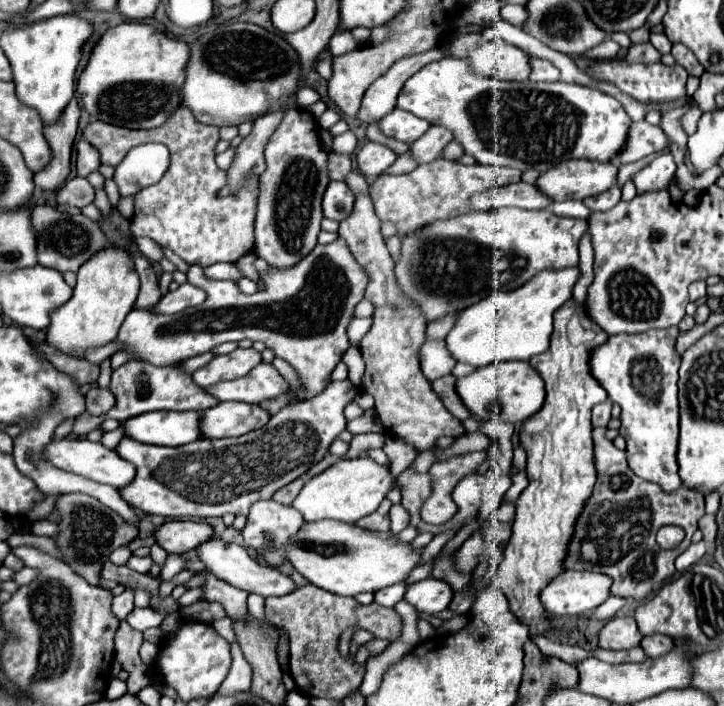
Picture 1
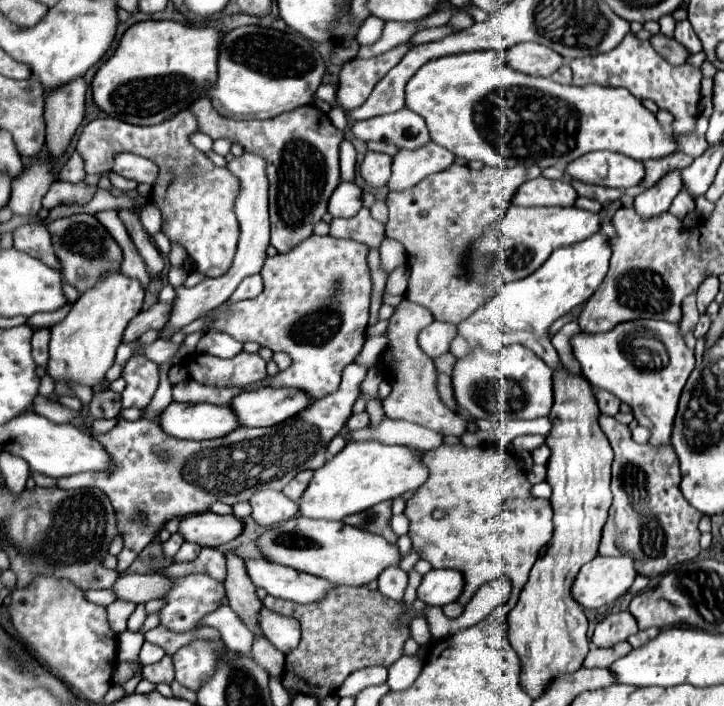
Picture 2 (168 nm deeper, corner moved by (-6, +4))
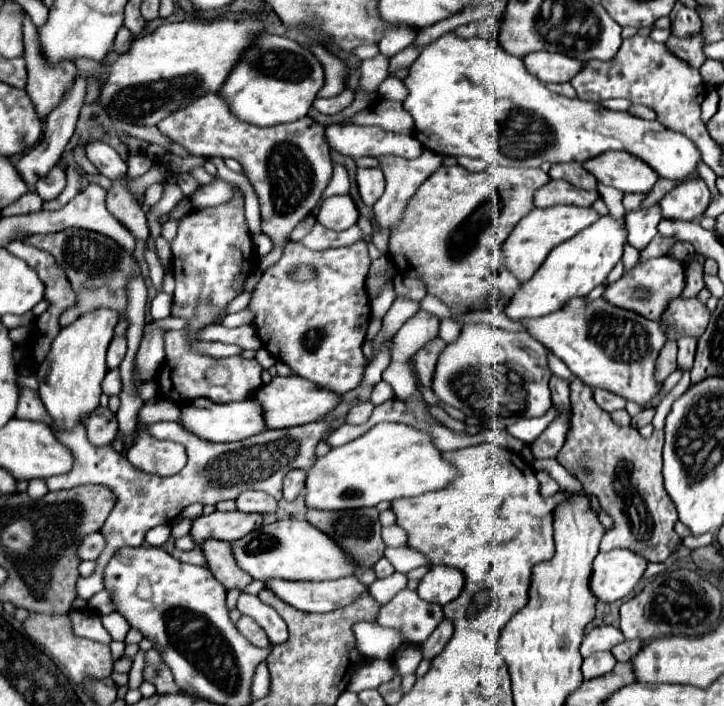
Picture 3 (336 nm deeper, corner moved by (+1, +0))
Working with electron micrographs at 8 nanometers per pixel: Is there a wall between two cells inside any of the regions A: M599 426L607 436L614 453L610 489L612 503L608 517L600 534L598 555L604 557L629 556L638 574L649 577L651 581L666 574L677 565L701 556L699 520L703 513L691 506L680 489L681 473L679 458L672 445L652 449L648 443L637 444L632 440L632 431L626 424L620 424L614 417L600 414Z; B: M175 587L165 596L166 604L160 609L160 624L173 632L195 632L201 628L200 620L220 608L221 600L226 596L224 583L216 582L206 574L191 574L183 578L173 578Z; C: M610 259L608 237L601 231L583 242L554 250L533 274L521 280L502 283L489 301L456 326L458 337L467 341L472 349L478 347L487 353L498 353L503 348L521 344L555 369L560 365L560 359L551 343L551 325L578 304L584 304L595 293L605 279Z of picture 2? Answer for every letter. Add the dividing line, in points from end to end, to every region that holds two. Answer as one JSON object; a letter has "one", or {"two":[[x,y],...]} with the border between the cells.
{"A":"one","B":"one","C":"one"}

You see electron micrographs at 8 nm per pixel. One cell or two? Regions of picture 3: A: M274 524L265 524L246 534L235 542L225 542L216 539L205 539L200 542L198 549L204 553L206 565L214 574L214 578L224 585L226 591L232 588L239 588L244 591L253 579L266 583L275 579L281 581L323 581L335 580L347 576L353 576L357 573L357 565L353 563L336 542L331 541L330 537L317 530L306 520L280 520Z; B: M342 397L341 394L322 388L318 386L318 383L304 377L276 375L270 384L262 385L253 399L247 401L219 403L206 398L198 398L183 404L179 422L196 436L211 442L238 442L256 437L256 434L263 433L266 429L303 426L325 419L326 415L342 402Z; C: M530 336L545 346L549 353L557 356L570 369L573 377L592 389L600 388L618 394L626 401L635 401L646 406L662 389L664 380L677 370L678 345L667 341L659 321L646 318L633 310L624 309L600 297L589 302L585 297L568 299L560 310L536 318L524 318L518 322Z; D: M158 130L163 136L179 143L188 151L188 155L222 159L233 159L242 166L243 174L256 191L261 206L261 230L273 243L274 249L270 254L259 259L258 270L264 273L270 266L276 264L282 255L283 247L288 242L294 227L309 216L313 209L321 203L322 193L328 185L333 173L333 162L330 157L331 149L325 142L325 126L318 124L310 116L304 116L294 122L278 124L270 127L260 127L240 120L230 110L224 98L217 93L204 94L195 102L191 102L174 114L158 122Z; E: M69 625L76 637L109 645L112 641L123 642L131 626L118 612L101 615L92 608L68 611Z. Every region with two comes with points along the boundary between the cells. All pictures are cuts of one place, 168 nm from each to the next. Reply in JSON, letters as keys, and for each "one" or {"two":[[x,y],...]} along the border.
{"A":{"two":[[231,543],[231,552],[235,563],[253,578]]},"B":{"two":[[253,399],[263,408],[263,417],[267,428]]},"C":{"two":[[667,341],[659,350],[654,362],[654,376],[661,383]]},"D":"one","E":{"two":[[101,615],[101,623],[113,640]]}}

